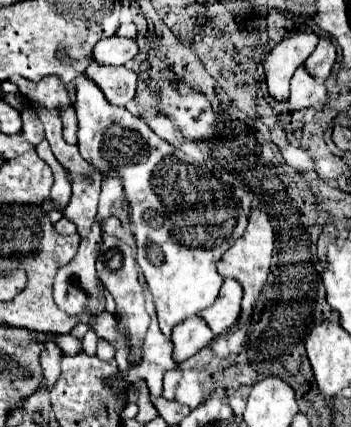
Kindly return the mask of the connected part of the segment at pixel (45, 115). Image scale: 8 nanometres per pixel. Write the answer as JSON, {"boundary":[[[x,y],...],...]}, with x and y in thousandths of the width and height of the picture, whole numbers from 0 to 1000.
{"boundary":[[[94,248],[100,262],[111,267],[111,276],[123,281],[128,290],[128,319],[145,337],[145,351],[157,361],[157,370],[191,393],[191,403],[202,407],[202,436],[208,436],[208,454],[202,454],[202,468],[191,478],[191,487],[179,492],[179,506],[191,506],[202,520],[214,520],[214,529],[225,534],[225,553],[242,557],[242,548],[254,548],[265,520],[271,520],[271,501],[276,501],[276,464],[282,464],[282,445],[288,445],[288,407],[248,379],[231,370],[225,361],[225,347],[219,342],[202,342],[179,328],[179,314],[174,314],[174,276],[162,267],[162,258],[117,258],[105,248]]]}

